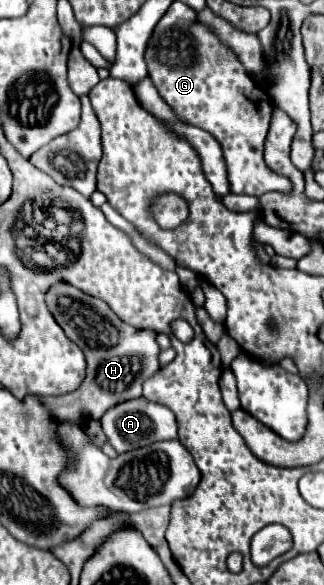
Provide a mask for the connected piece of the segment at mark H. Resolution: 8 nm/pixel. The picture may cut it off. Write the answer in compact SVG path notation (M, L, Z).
M66 282L52 286L48 292L48 308L66 336L78 344L86 358L86 378L80 388L62 396L38 396L56 420L80 424L80 414L90 414L100 420L110 406L142 396L142 382L160 368L156 332L124 324L102 300L88 296Z

